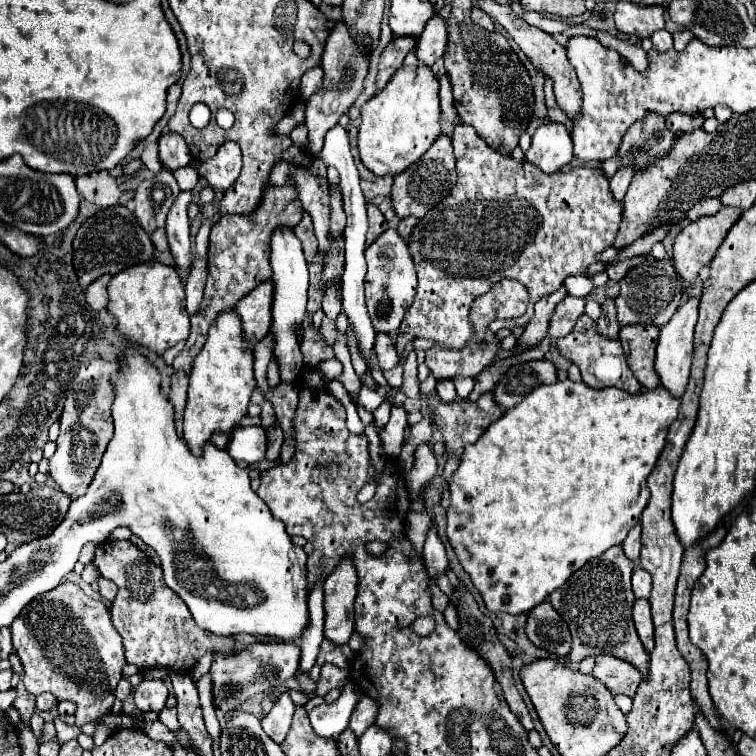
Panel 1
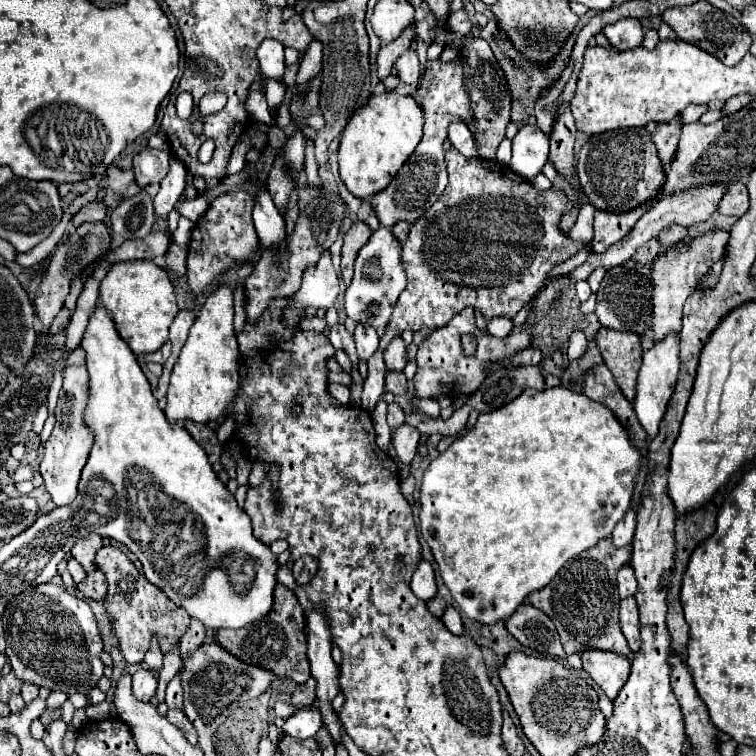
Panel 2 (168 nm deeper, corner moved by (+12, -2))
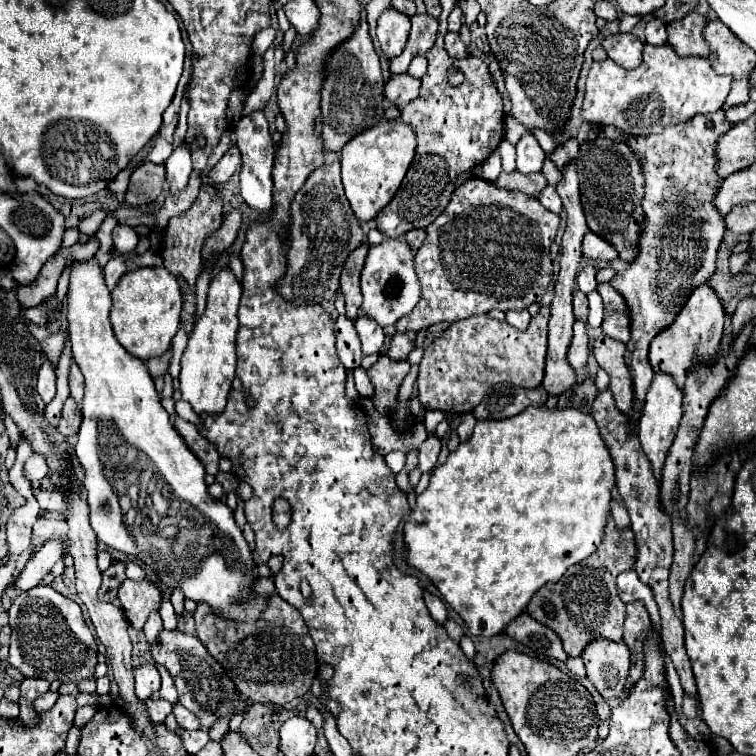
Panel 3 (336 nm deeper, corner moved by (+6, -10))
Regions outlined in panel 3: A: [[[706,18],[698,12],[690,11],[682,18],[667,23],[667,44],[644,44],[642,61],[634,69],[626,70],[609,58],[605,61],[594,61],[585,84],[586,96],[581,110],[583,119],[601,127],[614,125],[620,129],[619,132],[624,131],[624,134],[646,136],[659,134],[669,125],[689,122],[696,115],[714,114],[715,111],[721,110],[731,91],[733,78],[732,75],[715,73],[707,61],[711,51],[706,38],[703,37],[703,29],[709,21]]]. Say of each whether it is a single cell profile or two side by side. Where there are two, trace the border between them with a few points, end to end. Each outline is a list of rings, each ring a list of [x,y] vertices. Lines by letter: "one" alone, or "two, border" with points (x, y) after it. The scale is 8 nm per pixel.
A: two, border (667, 44), (679, 55), (697, 55), (706, 58)

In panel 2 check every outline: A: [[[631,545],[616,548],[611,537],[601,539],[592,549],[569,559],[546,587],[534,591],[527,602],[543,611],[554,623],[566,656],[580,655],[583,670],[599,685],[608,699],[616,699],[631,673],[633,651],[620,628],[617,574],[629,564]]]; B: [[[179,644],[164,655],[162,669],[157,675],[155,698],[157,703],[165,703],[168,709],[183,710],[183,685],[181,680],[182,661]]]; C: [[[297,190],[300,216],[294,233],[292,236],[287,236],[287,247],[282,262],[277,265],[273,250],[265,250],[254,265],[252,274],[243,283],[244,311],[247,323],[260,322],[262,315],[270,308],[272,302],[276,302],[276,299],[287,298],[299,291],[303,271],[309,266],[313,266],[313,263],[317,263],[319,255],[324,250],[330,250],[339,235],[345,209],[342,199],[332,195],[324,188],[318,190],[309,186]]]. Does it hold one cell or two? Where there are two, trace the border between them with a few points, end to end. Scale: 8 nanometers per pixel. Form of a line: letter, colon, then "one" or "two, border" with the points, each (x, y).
A: two, border (579, 654), (584, 650), (591, 649), (608, 650), (612, 653), (621, 654), (630, 660)
B: two, border (180, 671), (167, 683), (164, 691), (165, 702)
C: one

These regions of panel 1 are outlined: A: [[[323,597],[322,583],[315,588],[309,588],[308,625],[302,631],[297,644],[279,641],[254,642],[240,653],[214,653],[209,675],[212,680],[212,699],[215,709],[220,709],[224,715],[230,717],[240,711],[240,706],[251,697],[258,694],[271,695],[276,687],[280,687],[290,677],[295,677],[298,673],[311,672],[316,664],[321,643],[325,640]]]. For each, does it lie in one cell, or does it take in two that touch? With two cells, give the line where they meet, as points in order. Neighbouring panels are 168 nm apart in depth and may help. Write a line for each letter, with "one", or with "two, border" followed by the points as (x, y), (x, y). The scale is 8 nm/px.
A: two, border (297, 644), (299, 649), (298, 672)

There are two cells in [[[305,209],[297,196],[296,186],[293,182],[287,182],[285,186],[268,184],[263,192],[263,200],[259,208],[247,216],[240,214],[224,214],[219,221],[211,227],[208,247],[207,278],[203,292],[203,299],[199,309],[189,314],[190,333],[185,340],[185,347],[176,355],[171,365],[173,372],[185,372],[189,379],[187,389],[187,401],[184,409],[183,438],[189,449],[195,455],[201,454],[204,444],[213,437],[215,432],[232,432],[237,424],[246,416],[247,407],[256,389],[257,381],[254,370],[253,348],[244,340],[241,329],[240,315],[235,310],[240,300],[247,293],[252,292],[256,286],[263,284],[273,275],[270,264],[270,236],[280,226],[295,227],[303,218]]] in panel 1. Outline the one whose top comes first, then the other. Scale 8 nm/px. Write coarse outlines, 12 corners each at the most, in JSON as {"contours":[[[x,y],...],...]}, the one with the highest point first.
{"contours":[[[268,184],[259,208],[211,227],[207,278],[171,365],[191,372],[220,312],[273,275],[270,236],[305,209]],[[235,309],[196,355],[183,438],[195,455],[232,432],[256,389]]]}

